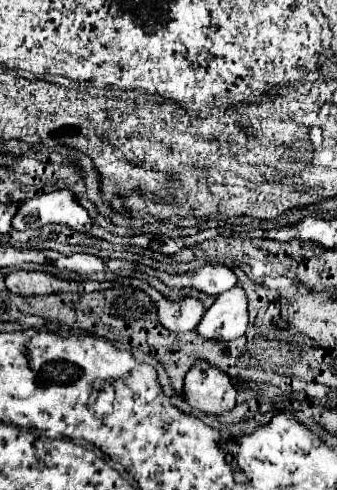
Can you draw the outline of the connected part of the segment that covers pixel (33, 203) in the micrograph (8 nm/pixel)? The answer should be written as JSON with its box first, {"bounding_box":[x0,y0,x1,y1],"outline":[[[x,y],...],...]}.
{"bounding_box":[11,190,117,242],"outline":[[[55,190],[49,194],[35,196],[27,202],[23,202],[11,220],[11,226],[15,230],[29,230],[29,228],[41,228],[45,224],[61,224],[69,226],[75,232],[115,242],[117,236],[109,234],[103,228],[97,228],[91,222],[91,216],[85,212],[85,208],[75,200],[71,190]]]}

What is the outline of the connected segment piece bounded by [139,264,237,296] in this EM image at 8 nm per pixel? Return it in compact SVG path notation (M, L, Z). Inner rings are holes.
M205 264L187 274L163 274L147 266L139 266L139 270L159 278L169 288L195 288L207 296L219 296L237 284L237 276L223 264Z

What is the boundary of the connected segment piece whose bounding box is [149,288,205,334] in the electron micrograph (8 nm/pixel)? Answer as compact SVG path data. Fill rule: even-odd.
M151 288L151 296L149 298L153 300L153 304L157 308L159 324L163 328L167 328L169 332L175 332L175 334L191 332L199 324L199 318L205 312L205 306L195 298L169 302L153 288Z

